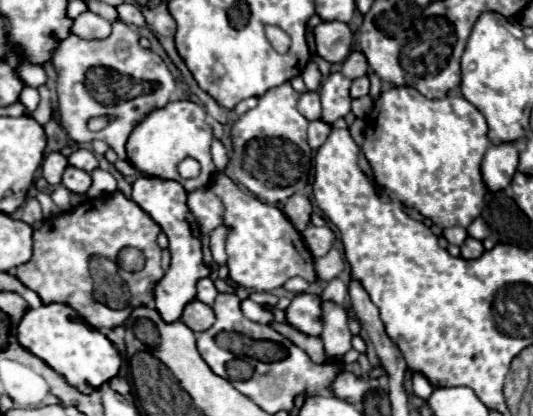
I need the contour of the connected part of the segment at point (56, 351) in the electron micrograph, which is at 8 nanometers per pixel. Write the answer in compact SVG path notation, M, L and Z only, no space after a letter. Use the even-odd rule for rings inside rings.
M46 304L38 310L28 310L18 324L16 336L20 346L46 362L82 394L90 394L114 378L122 365L122 355L112 346L112 342L100 330L88 326L76 310L64 304Z

